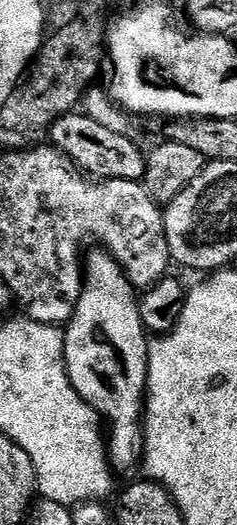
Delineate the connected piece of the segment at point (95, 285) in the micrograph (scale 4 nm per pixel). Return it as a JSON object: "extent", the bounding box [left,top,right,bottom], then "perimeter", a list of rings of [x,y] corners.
{"extent":[62,248,150,472],"perimeter":[[[94,248],[94,251],[87,253],[84,258],[84,273],[82,276],[82,291],[80,292],[80,300],[74,309],[74,317],[64,326],[62,359],[66,362],[66,375],[72,384],[72,388],[76,388],[76,392],[83,398],[95,412],[98,413],[99,419],[108,427],[108,457],[110,465],[115,471],[121,472],[126,470],[129,466],[137,467],[142,456],[142,447],[144,445],[144,403],[146,400],[146,377],[148,376],[148,352],[150,351],[148,345],[148,331],[142,322],[140,316],[140,308],[138,307],[140,298],[136,293],[134,286],[131,285],[123,270],[121,264],[109,254],[107,250],[101,248]]]}

